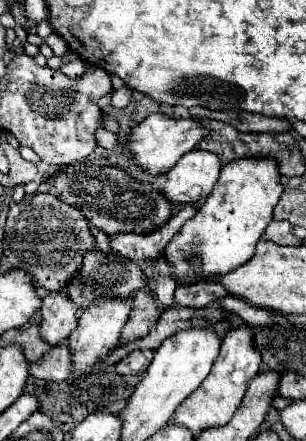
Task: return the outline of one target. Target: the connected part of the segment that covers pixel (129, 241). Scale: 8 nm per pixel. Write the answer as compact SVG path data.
M186 204L178 216L174 216L166 226L162 226L160 230L146 234L146 236L134 236L128 232L122 232L122 236L110 236L110 246L120 252L126 258L132 258L136 262L146 260L146 258L158 258L164 254L166 244L174 238L174 234L178 232L178 228L192 218L196 212L196 206Z

